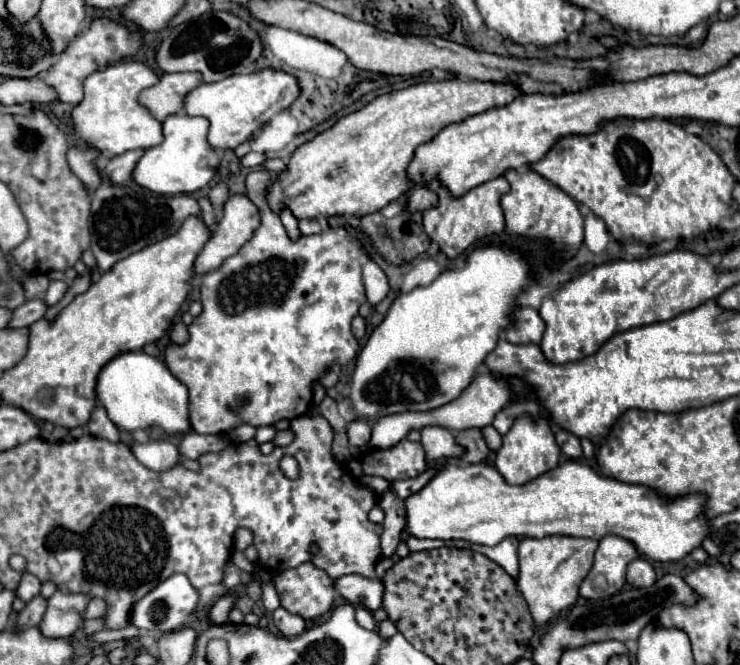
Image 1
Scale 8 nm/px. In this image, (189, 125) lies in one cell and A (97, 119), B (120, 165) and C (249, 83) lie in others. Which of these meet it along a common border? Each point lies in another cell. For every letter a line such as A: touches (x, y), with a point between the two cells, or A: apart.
A: touches (159, 142)
B: touches (135, 164)
C: touches (207, 130)

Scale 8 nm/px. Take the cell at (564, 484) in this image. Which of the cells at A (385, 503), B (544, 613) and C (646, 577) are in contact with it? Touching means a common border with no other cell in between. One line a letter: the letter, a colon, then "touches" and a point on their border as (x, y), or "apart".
A: touches (404, 514)
B: touches (560, 535)
C: touches (646, 558)

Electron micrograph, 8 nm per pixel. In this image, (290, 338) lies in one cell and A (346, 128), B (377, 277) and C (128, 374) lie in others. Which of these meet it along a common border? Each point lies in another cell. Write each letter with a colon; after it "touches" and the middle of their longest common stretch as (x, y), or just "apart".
A: touches (265, 198)
B: touches (363, 282)
C: touches (186, 388)

